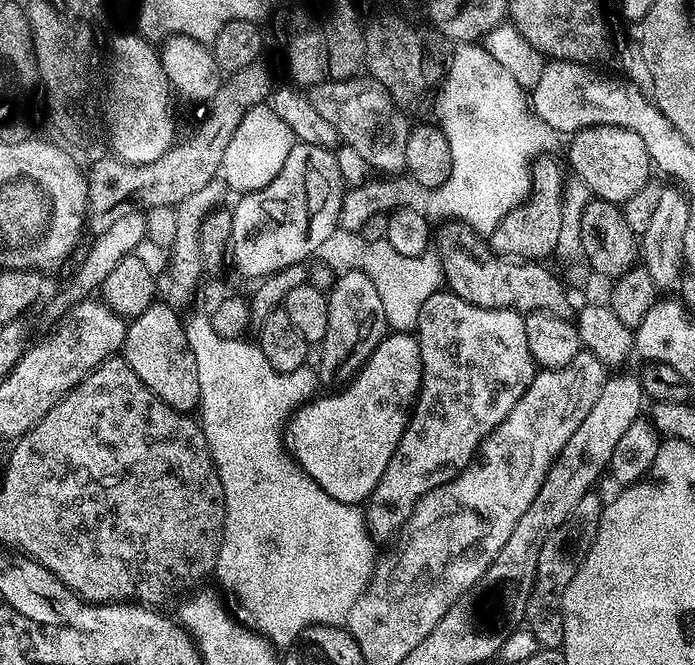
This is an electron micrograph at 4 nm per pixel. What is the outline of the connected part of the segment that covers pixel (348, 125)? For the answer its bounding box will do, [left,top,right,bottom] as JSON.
[307,74,410,174]

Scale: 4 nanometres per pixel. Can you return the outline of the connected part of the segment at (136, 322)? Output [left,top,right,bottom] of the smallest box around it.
[122,302,200,414]

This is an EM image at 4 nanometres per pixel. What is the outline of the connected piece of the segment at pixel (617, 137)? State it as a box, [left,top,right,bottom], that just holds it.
[567,125,653,205]

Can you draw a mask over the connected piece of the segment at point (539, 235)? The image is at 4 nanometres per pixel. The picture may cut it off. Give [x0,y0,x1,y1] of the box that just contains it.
[487,154,566,262]

